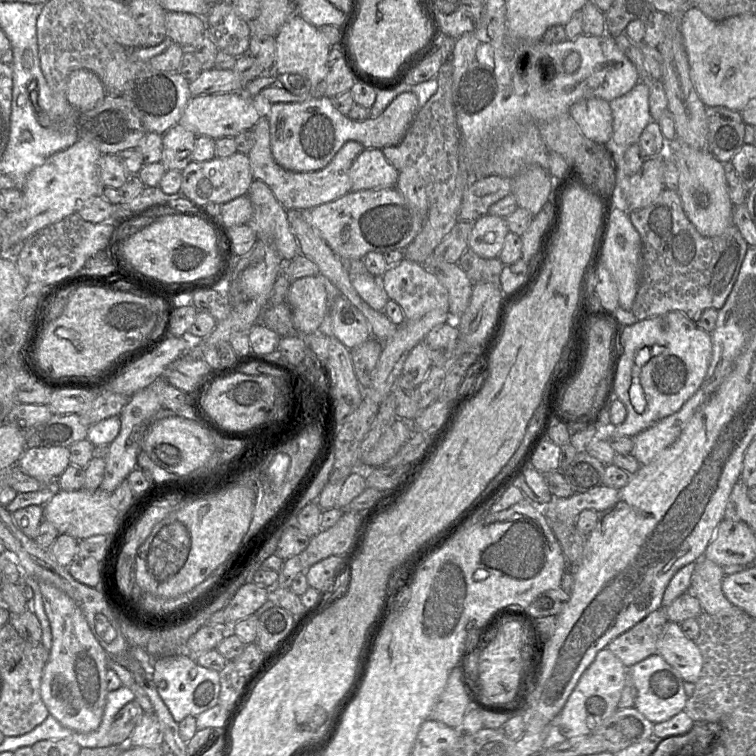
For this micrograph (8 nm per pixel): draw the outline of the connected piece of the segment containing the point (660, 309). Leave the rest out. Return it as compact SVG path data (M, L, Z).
M664 189L649 206L628 211L629 218L641 237L641 267L638 288L630 311L637 320L677 310L690 320L697 318L706 308L719 310L725 303L739 274L741 264L749 248L738 228L732 223L721 235L701 235L686 216L677 191Z

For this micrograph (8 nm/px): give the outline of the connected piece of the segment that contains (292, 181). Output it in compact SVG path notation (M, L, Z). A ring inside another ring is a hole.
M261 115L252 129L255 143L248 153L254 179L264 182L286 210L309 211L314 207L335 201L351 191L350 168L355 158L365 149L357 141L347 141L327 166L311 172L294 172L284 169L272 156L270 124L267 116Z

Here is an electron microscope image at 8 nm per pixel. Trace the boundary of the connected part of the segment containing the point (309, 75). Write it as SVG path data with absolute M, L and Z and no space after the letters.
M295 13L284 23L275 37L276 56L273 72L282 75L300 75L315 87L326 77L330 47L318 27Z

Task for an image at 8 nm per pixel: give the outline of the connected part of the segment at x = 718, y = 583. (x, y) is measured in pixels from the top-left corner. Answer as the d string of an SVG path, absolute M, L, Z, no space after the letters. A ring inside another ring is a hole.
M702 557L696 562L687 592L695 596L702 610L714 616L741 613L741 609L732 605L722 592L722 580L725 574L722 566Z

